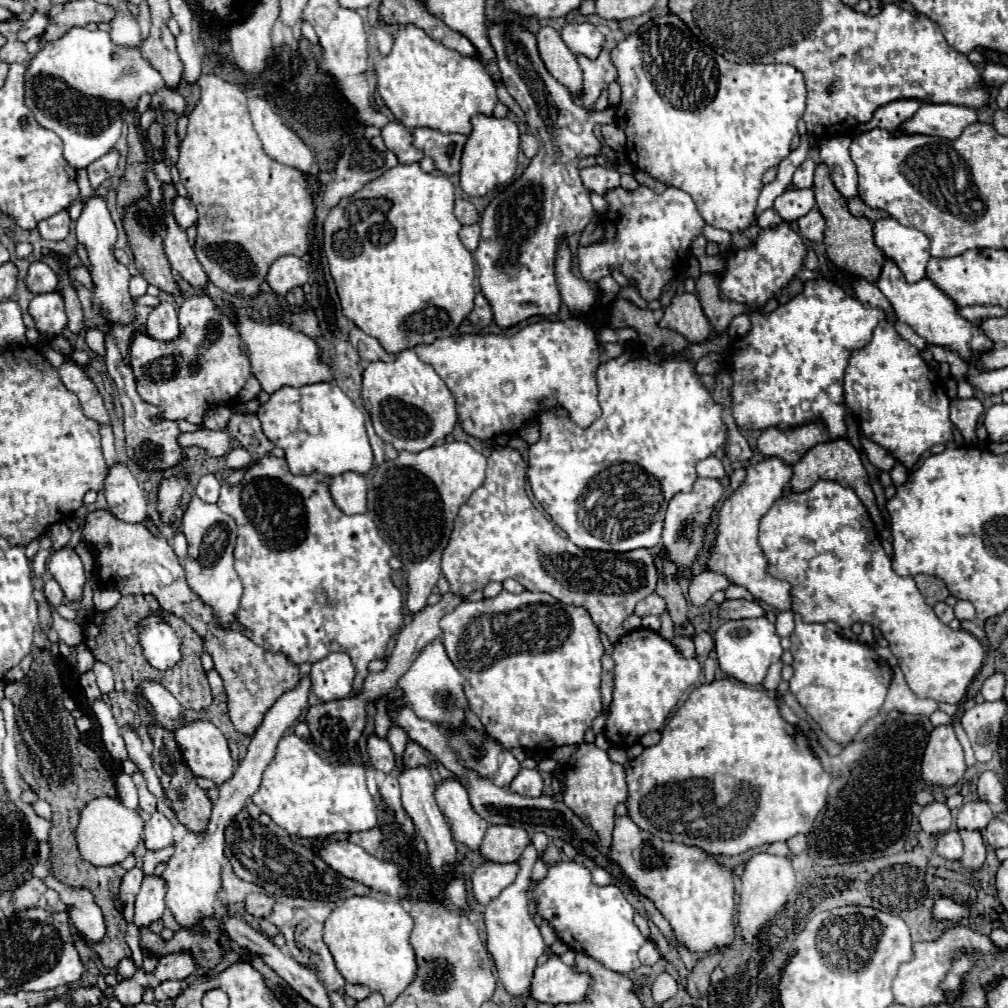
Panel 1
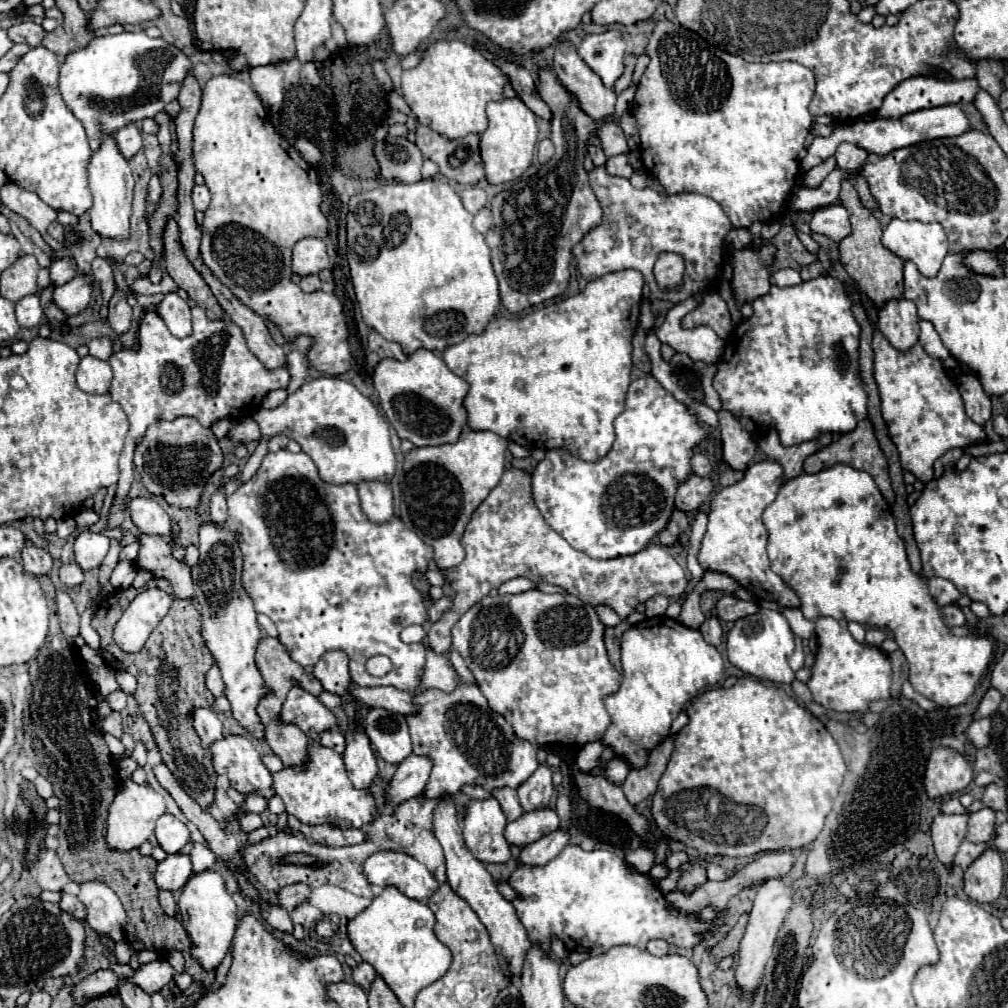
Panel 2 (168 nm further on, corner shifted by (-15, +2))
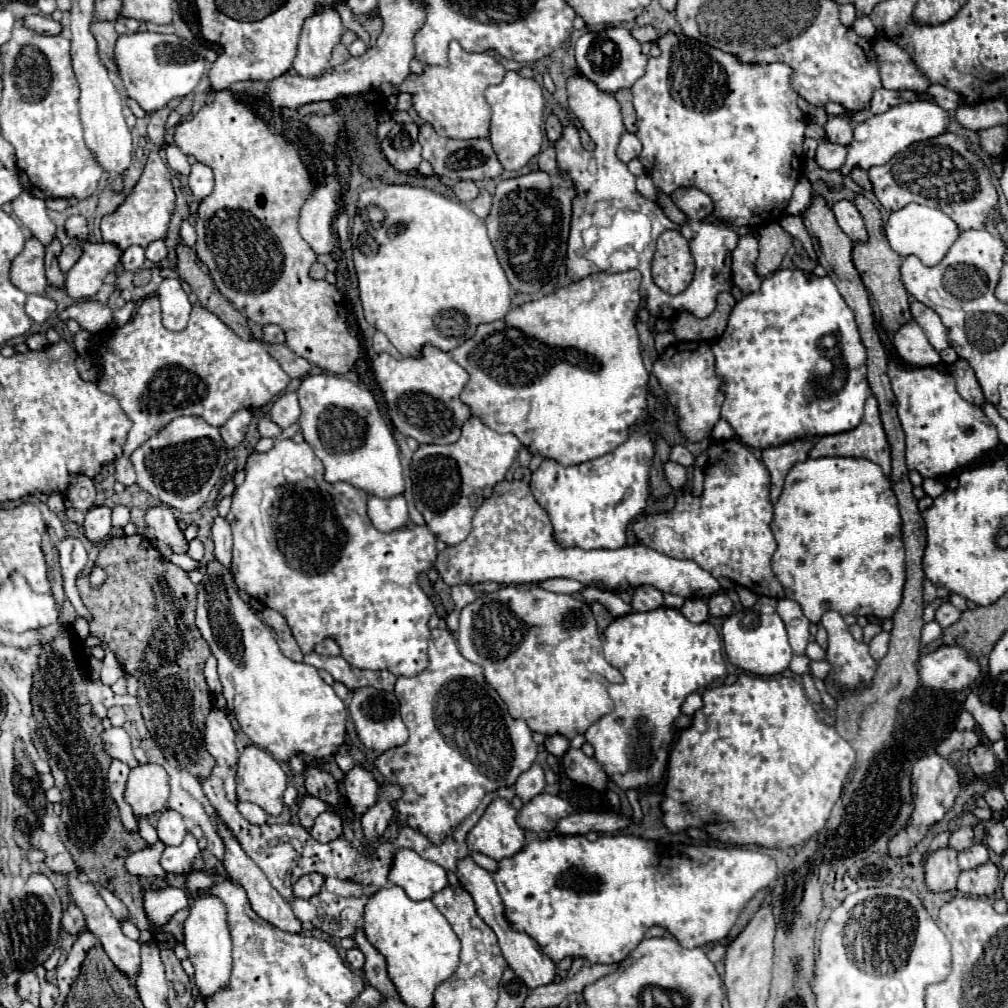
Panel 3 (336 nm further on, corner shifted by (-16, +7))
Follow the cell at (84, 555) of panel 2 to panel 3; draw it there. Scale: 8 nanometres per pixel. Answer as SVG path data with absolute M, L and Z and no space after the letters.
M92 507L86 513L84 521L84 535L92 543L102 543L108 539L112 523L110 523L110 509L108 507Z

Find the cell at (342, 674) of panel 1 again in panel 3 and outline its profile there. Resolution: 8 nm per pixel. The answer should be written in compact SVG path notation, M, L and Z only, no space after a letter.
M324 639L322 643L318 643L314 651L322 657L338 657L340 655L340 647L332 639Z

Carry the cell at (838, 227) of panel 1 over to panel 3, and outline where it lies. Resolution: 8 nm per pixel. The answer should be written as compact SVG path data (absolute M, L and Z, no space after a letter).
M856 195L854 205L856 205L856 209L860 209L860 215L864 217L866 231L868 231L868 241L854 241L852 261L854 261L864 285L870 293L870 303L872 303L876 319L882 323L882 327L888 333L894 333L900 325L904 325L912 317L910 297L908 297L908 291L906 291L906 287L900 279L902 257L898 253L894 253L888 245L888 239L884 235L884 223L882 223L878 207L870 199L866 199L864 195Z

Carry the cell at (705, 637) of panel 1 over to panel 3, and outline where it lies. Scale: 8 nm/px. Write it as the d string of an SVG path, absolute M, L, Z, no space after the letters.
M686 599L686 603L682 605L680 611L682 611L684 617L688 617L690 621L696 621L696 623L708 621L708 617L710 617L708 605L706 605L706 601L702 601L702 599Z

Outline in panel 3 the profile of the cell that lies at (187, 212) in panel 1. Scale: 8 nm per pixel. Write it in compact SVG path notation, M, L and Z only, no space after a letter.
M196 163L192 165L192 171L188 175L188 185L190 185L190 191L192 195L200 201L204 197L208 197L212 193L212 187L214 187L214 175L212 175L212 169L202 165L202 163Z

